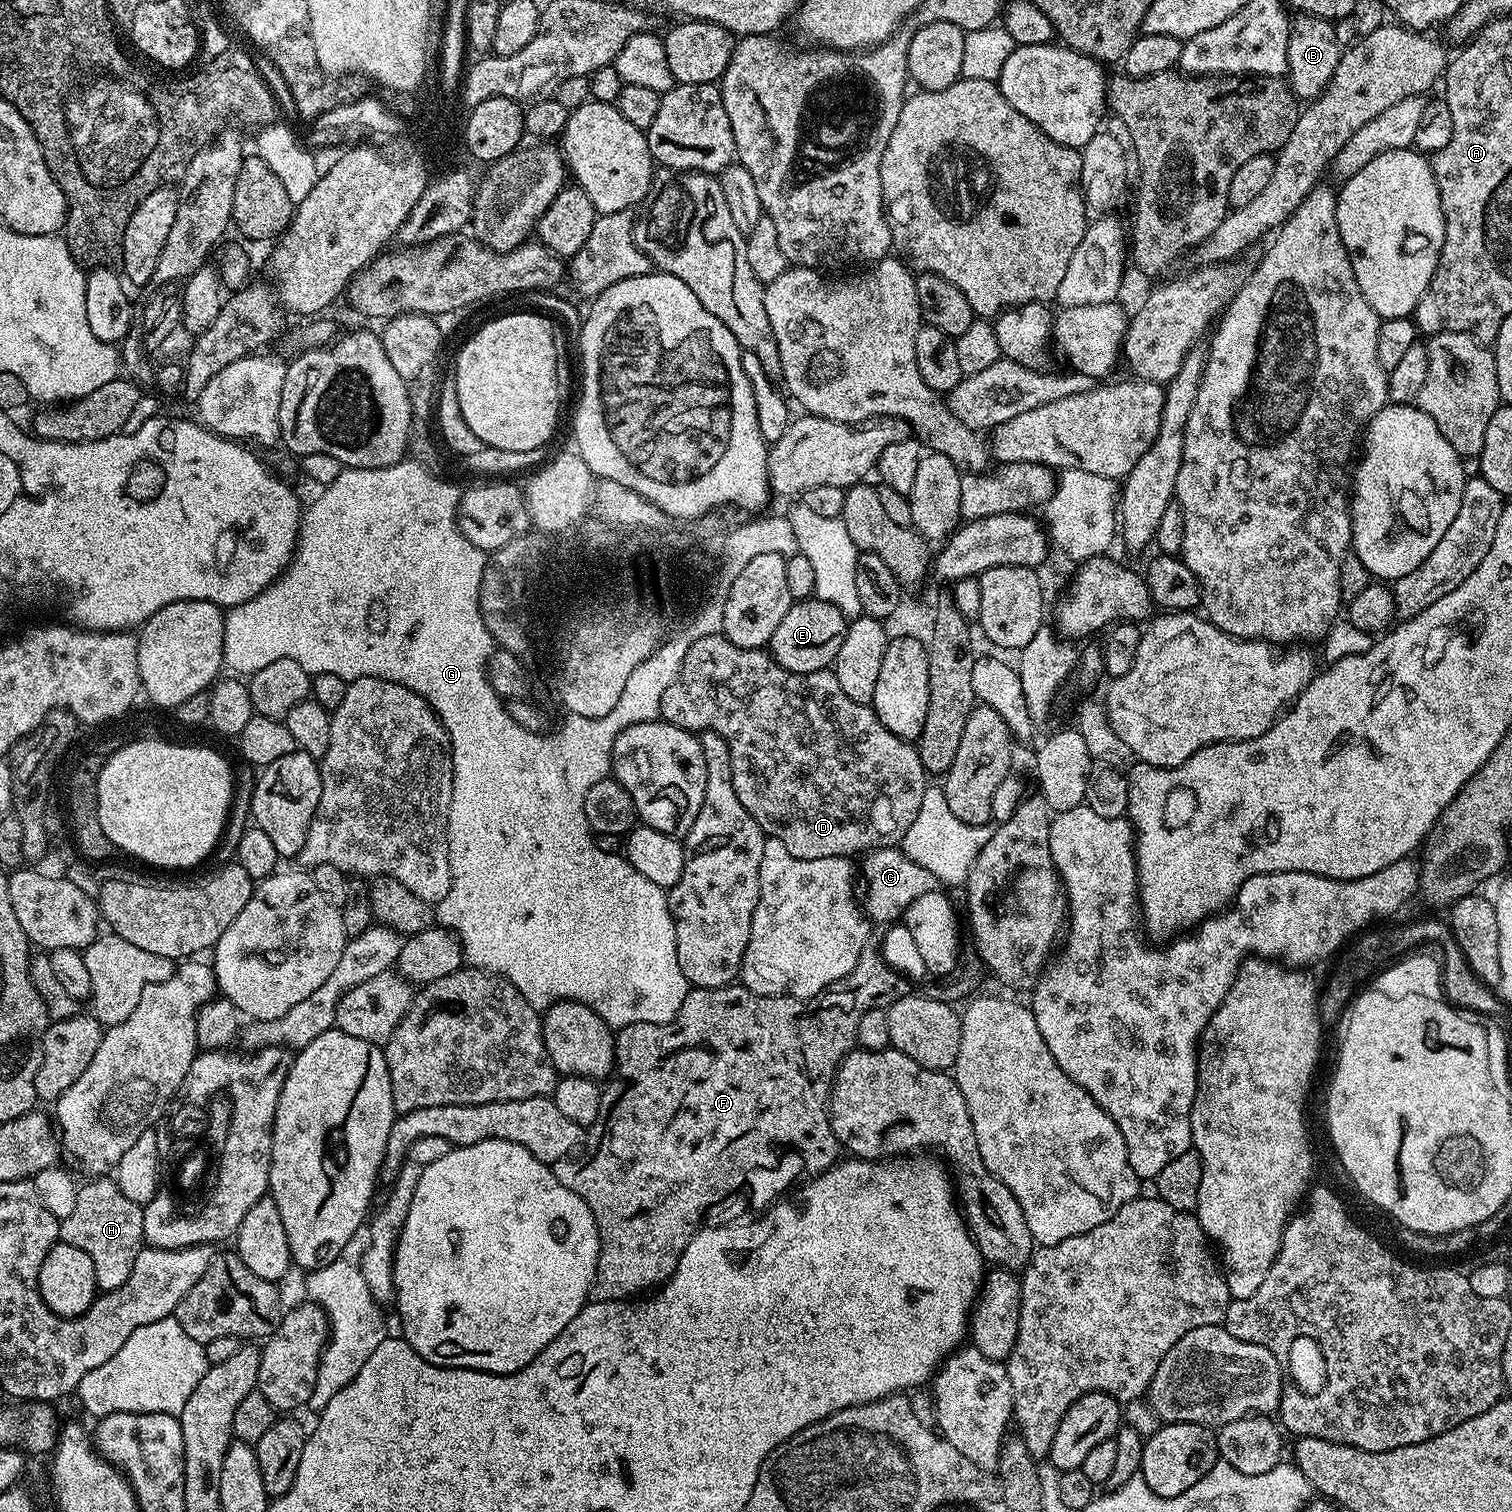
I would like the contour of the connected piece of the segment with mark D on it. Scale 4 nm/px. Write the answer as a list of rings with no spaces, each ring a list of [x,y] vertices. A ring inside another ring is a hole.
[[[723,634],[708,636],[694,642],[686,653],[678,678],[666,688],[662,696],[659,719],[666,724],[673,724],[682,730],[699,734],[713,732],[718,734],[730,746],[730,766],[734,770],[734,791],[738,793],[738,802],[750,810],[750,818],[758,822],[765,837],[773,836],[794,854],[796,860],[813,860],[814,858],[834,858],[835,856],[855,857],[855,852],[867,854],[878,848],[895,848],[900,846],[906,832],[914,823],[921,809],[923,794],[930,786],[929,773],[925,771],[922,758],[915,743],[898,738],[898,734],[890,734],[886,726],[878,718],[876,711],[862,702],[854,702],[854,698],[846,698],[842,686],[838,686],[835,671],[811,672],[798,674],[786,670],[764,648],[743,648],[734,646]]]

